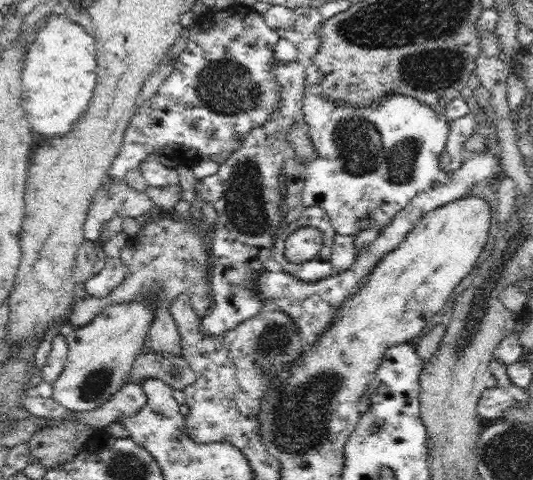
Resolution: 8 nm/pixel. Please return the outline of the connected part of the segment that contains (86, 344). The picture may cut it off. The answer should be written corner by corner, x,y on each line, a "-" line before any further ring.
153,300
113,304
91,323
74,328
66,336
68,355
59,379
52,385
52,398
71,412
93,411
109,401
121,389
125,377
134,375
133,361
141,354
153,313

